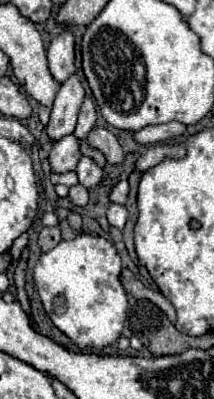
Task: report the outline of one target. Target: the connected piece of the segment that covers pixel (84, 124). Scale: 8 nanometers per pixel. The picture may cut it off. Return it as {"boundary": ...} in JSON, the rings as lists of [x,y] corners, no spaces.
{"boundary":[[[86,97],[78,115],[78,125],[74,129],[74,135],[80,139],[86,139],[86,135],[94,129],[94,125],[96,125],[96,105],[90,97]]]}

